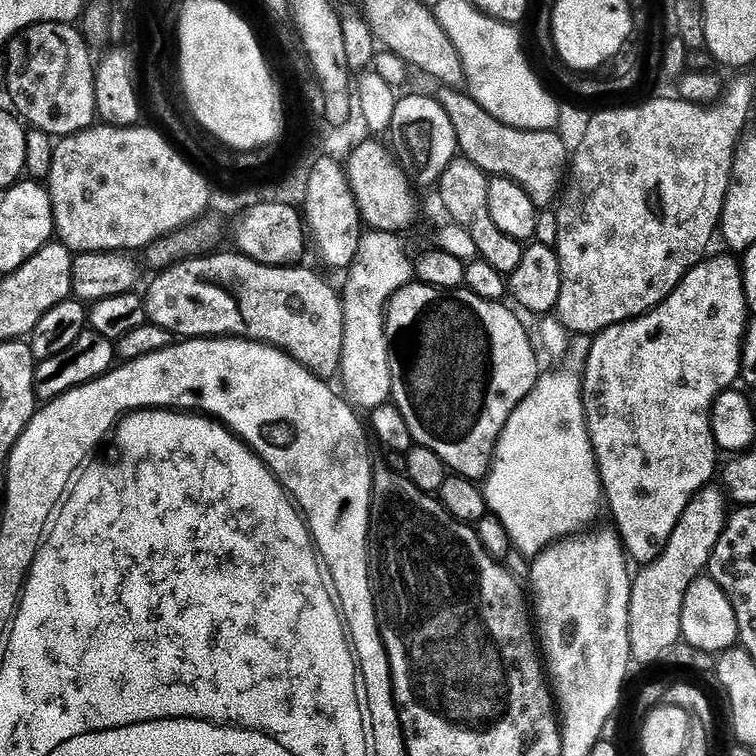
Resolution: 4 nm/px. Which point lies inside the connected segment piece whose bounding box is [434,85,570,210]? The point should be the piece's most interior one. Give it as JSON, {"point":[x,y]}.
{"point":[539,161]}

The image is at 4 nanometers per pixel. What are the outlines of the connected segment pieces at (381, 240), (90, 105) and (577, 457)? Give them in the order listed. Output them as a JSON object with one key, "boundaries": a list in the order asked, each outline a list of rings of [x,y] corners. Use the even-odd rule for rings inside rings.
{"boundaries":[[[[367,231],[360,239],[358,254],[351,267],[347,269],[346,282],[341,289],[341,304],[343,306],[343,356],[340,363],[340,379],[344,382],[343,391],[349,403],[359,409],[371,412],[380,405],[389,403],[392,396],[393,376],[390,374],[389,340],[385,332],[387,324],[387,306],[392,296],[399,288],[413,283],[415,265],[411,255],[406,254],[406,248],[397,233]]],[[[35,24],[12,37],[6,51],[6,91],[21,121],[32,123],[37,133],[49,138],[72,136],[97,123],[94,52],[79,27]]],[[[579,367],[576,368],[556,368],[553,372],[545,371],[537,380],[536,384],[526,394],[523,402],[516,407],[514,414],[506,422],[504,432],[500,436],[500,441],[496,444],[496,454],[492,464],[492,470],[488,473],[482,484],[484,501],[488,504],[489,513],[500,519],[502,527],[508,531],[508,536],[512,539],[512,544],[527,558],[535,558],[548,547],[564,537],[579,533],[587,529],[588,524],[596,516],[600,504],[602,508],[602,485],[600,483],[600,469],[596,467],[596,453],[592,450],[592,437],[588,434],[588,419],[584,413],[584,378]]]]}

